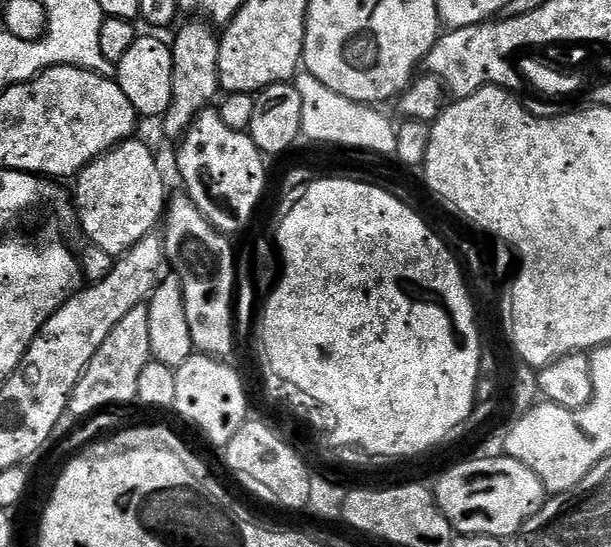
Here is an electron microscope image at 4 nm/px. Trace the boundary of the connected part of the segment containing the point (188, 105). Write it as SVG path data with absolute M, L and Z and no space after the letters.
M200 18L189 20L192 21L182 25L177 30L176 37L170 40L174 62L174 82L170 106L164 111L162 123L164 123L165 134L172 139L172 142L179 141L185 130L194 122L196 115L203 108L209 107L217 99L216 92L221 91L220 71L218 70L220 36L217 29Z

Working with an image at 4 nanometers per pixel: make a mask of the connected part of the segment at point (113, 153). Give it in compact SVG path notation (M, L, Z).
M133 138L130 140L123 140L118 146L114 146L109 152L103 152L102 155L90 162L80 171L80 175L75 177L74 184L76 184L76 196L74 192L74 216L78 221L80 219L80 228L88 235L88 240L96 248L101 248L106 255L111 258L122 258L134 247L138 242L142 242L148 236L153 235L157 231L156 223L161 223L162 217L166 212L166 195L164 196L164 176L160 173L160 164L156 161L156 156L152 153L152 148L148 144L143 144L140 138Z

